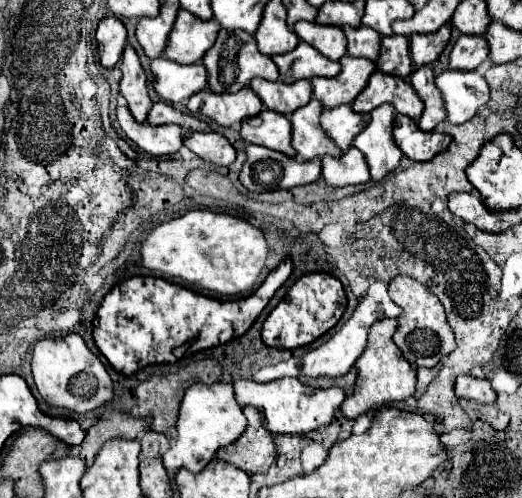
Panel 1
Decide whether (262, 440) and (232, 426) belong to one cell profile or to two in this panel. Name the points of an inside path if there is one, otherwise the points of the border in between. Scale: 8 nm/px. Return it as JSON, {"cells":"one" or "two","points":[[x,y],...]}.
{"cells":"two","points":[[215,458],[215,454],[222,447],[227,447],[228,445],[231,445],[246,430],[247,419],[244,415],[243,408]]}

